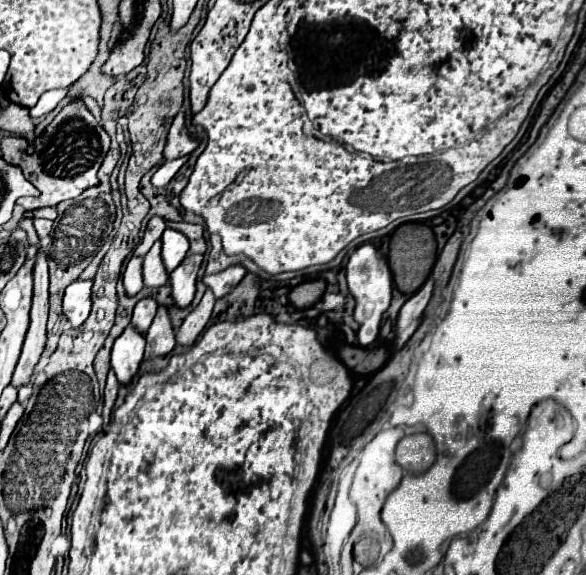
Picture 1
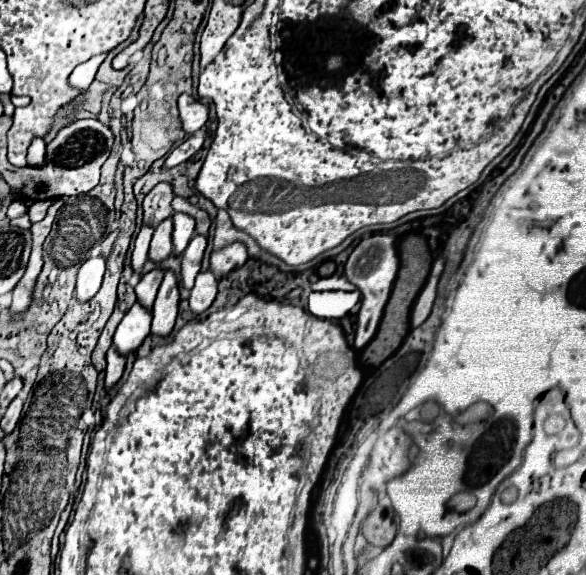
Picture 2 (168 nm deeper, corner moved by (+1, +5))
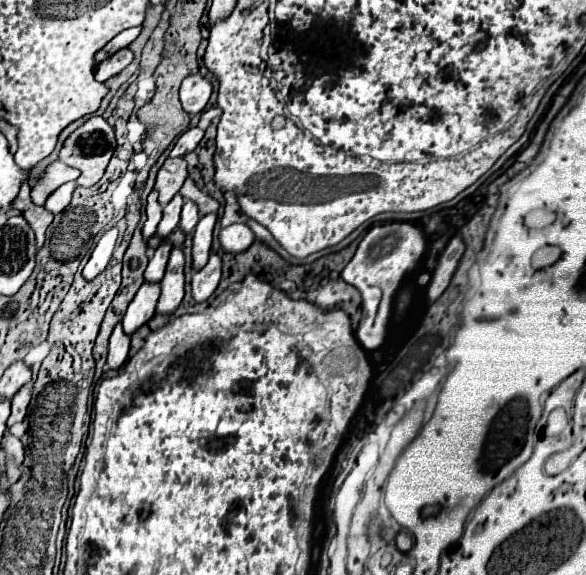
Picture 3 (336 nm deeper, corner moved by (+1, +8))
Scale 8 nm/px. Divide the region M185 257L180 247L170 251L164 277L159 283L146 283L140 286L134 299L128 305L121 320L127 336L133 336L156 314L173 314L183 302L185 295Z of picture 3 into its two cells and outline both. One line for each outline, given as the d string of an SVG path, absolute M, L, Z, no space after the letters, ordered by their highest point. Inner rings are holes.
M180 247L170 251L164 277L160 283L161 294L155 308L156 314L173 314L183 302L185 295L185 257Z
M145 281L140 286L121 320L122 329L127 336L132 337L132 334L153 318L160 294L160 283L146 283Z

